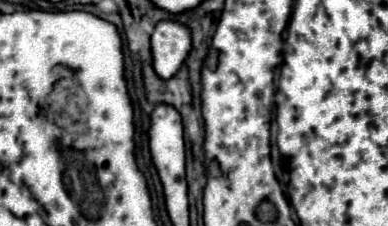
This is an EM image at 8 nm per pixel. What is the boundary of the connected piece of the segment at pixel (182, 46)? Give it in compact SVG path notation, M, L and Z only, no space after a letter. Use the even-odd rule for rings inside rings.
M161 21L151 35L153 69L161 79L171 79L193 47L191 29L179 21Z

